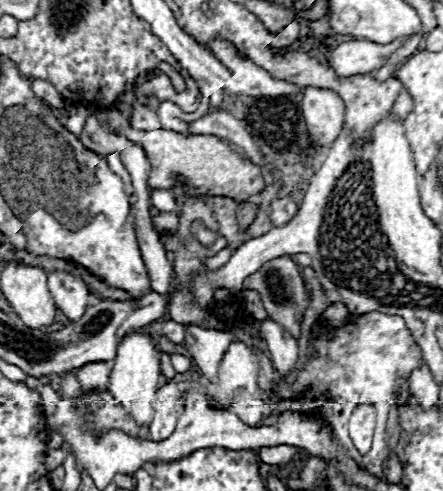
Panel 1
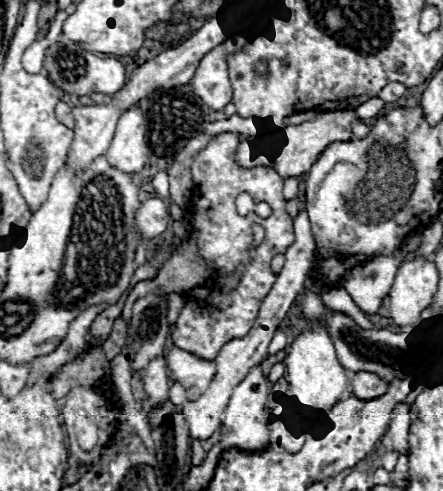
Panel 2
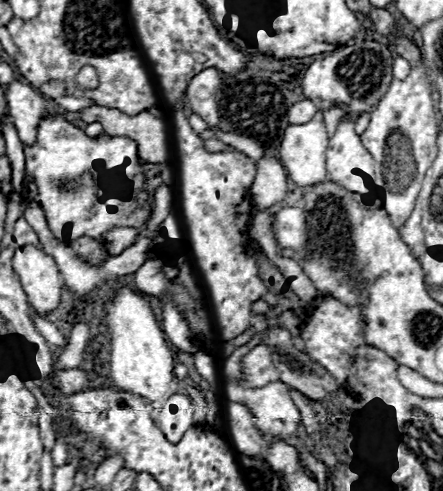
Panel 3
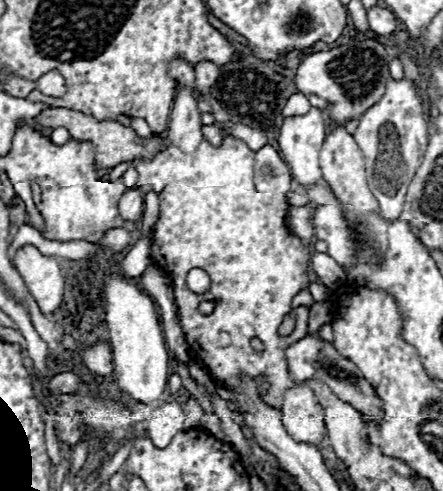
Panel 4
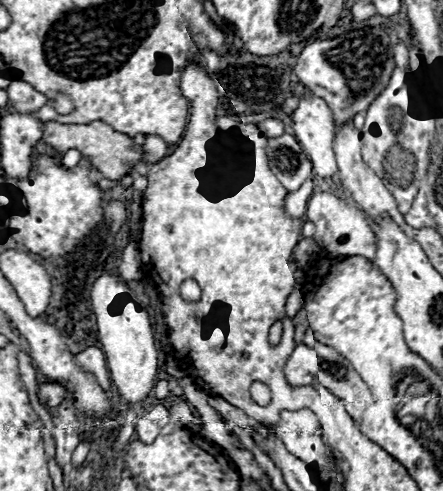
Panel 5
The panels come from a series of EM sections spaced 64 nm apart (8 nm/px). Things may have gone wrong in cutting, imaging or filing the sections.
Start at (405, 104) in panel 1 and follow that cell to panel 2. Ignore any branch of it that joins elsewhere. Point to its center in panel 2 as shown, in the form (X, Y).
(63, 114)

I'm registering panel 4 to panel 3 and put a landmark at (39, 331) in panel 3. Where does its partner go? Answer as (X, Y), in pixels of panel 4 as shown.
(45, 335)

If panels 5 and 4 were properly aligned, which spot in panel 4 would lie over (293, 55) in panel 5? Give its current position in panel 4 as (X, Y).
(292, 63)

